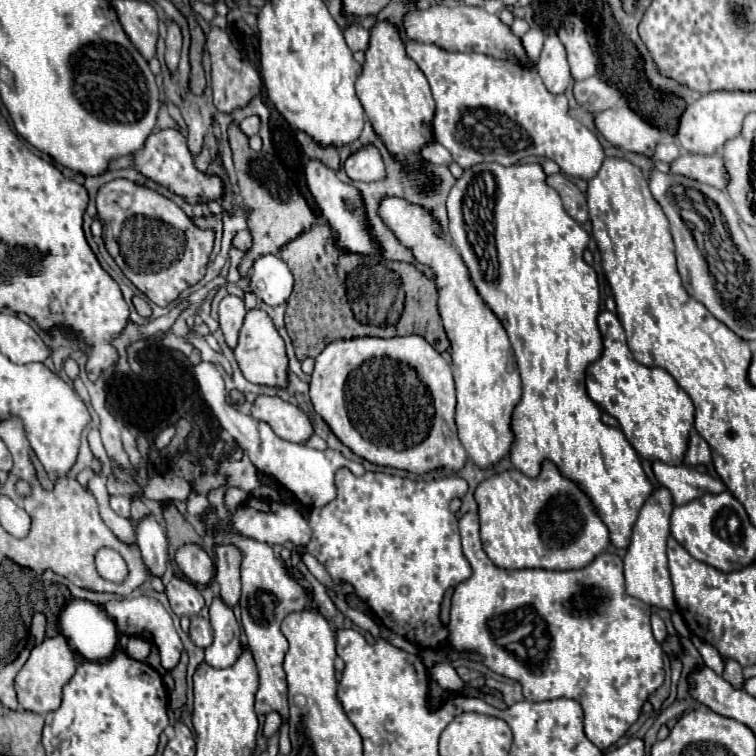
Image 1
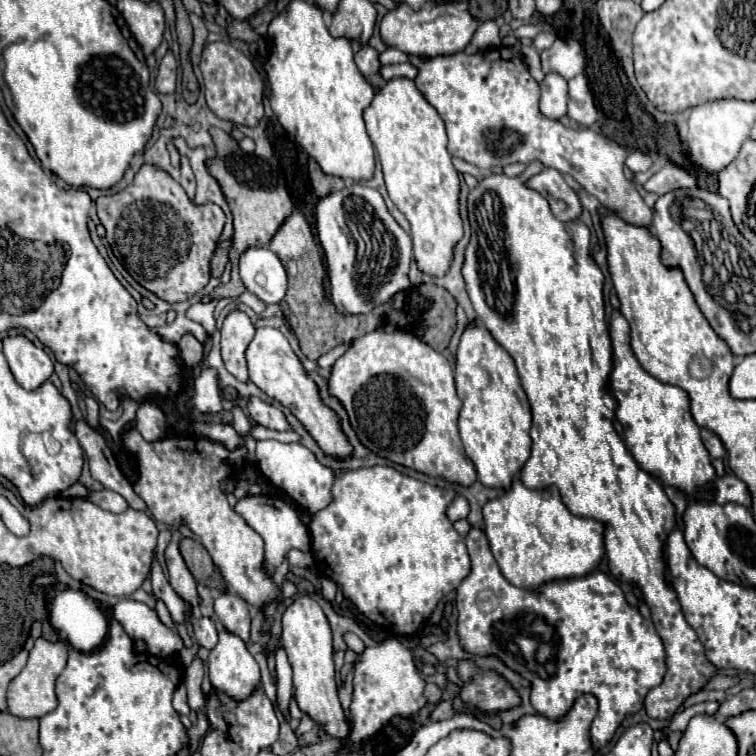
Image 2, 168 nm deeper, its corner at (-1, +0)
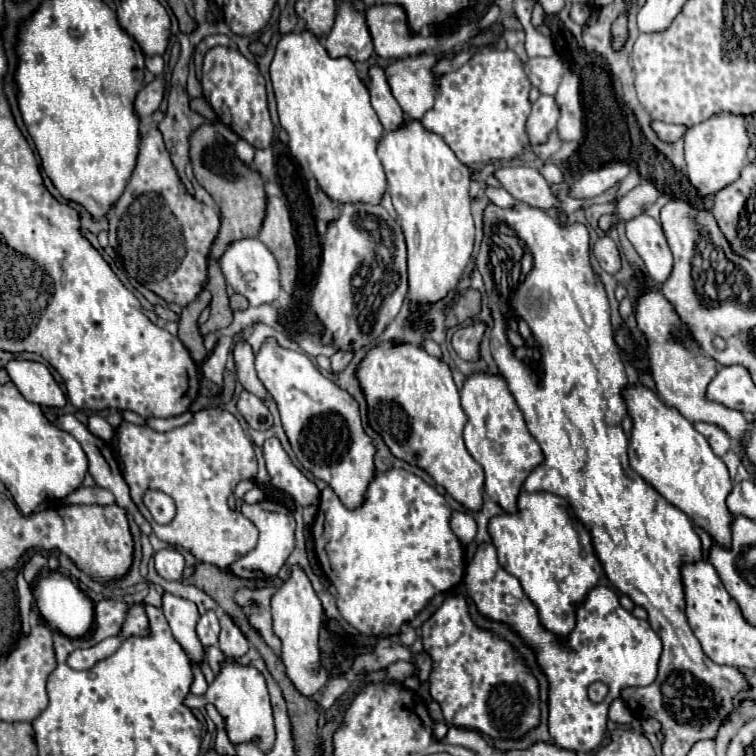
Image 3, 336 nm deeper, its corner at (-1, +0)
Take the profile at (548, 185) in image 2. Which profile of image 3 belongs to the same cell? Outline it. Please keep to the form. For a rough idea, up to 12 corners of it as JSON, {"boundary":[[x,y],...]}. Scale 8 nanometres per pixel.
{"boundary":[[505,166],[495,176],[519,202],[561,206],[535,168]]}

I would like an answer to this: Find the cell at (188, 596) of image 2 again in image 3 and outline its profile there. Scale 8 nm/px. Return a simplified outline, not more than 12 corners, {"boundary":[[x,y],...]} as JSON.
{"boundary":[[175,548],[155,552],[165,580],[183,580],[185,558]]}

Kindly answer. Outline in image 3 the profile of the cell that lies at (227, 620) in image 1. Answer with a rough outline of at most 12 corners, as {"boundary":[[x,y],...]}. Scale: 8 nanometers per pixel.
{"boundary":[[225,658],[205,702],[233,744],[275,740],[269,692],[253,666]]}

